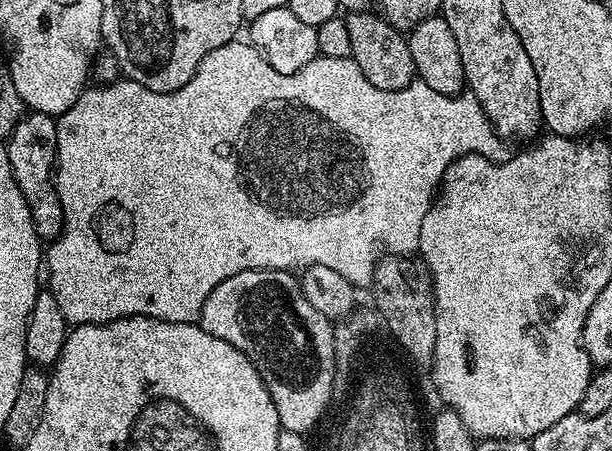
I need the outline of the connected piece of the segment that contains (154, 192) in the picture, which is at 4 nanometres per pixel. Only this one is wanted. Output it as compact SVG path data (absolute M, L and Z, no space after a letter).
M237 39L210 51L210 55L202 59L194 79L178 91L159 93L142 87L142 83L119 79L112 84L101 84L96 89L85 88L78 100L66 112L59 114L54 180L62 203L64 230L46 249L46 285L68 323L73 326L108 325L123 317L153 317L156 321L192 323L199 318L206 299L210 299L210 291L214 291L218 283L230 279L230 275L238 275L238 271L251 269L296 271L309 265L321 265L338 271L338 275L346 275L357 289L369 288L376 262L382 256L381 250L376 250L379 241L383 252L388 255L412 255L419 250L422 219L426 219L426 211L432 205L450 163L468 153L477 153L497 163L507 161L510 156L509 142L496 134L486 111L471 92L461 91L451 97L434 91L434 87L426 87L426 83L419 79L411 81L405 89L379 89L366 79L366 75L362 75L358 63L354 63L351 57L330 59L319 56L306 63L302 71L294 71L294 75L278 75L255 45L244 41Z

